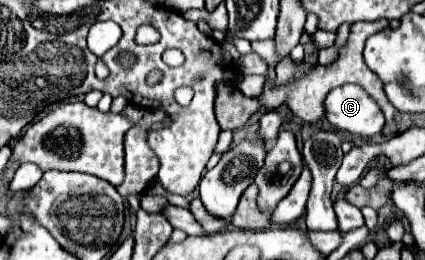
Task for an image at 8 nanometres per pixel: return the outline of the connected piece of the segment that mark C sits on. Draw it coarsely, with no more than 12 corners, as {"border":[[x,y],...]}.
{"border":[[353,83],[329,91],[325,117],[361,137],[385,127],[375,99]]}

